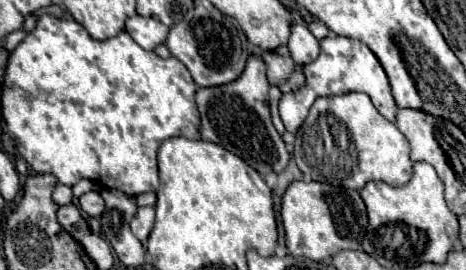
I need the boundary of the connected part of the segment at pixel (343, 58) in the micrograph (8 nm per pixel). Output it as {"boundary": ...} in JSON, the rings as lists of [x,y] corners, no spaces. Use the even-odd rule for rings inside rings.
{"boundary":[[[327,36],[321,40],[319,58],[311,64],[305,64],[303,72],[307,76],[305,88],[299,92],[293,92],[293,94],[283,94],[283,98],[279,102],[279,114],[281,114],[281,120],[287,128],[287,132],[295,134],[299,130],[299,126],[305,122],[307,112],[313,106],[315,98],[337,96],[337,94],[345,94],[345,92],[367,94],[371,98],[371,102],[375,104],[375,108],[379,110],[379,114],[383,114],[387,120],[395,122],[397,104],[391,94],[389,78],[387,78],[383,66],[379,64],[377,56],[363,42],[353,40],[353,38],[345,38],[345,36]],[[289,96],[291,96],[291,100],[289,100]]]}

